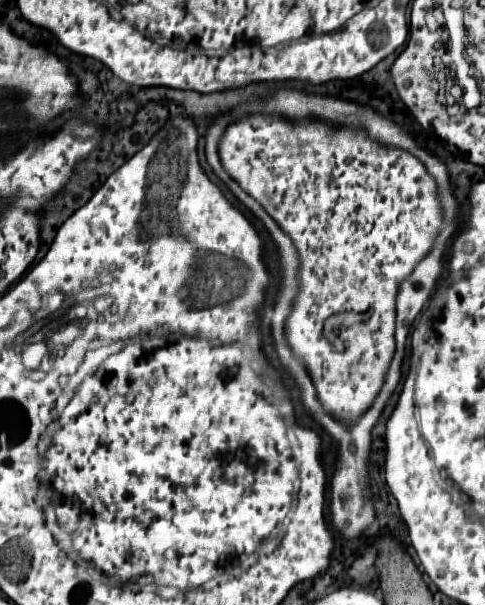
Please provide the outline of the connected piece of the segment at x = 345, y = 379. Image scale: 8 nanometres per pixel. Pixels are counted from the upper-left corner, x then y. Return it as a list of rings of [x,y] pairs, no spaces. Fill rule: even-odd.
[[[250,116],[246,120],[240,120],[236,124],[230,124],[224,132],[224,136],[220,138],[220,158],[224,168],[234,176],[234,180],[252,196],[256,198],[266,210],[268,214],[280,224],[280,228],[294,240],[298,254],[300,254],[300,294],[294,302],[294,310],[288,318],[286,324],[286,336],[290,342],[290,348],[296,352],[296,356],[300,356],[300,360],[308,366],[310,376],[314,380],[316,392],[320,402],[324,404],[324,408],[328,408],[328,412],[338,418],[342,424],[352,426],[372,404],[372,400],[376,398],[376,392],[380,392],[382,384],[384,384],[384,376],[388,370],[388,364],[394,356],[394,320],[396,320],[396,288],[400,286],[400,280],[404,280],[404,276],[408,276],[408,272],[412,272],[412,268],[418,264],[420,258],[424,258],[430,250],[432,250],[432,240],[436,240],[436,232],[440,230],[442,224],[442,208],[438,204],[438,194],[436,194],[436,182],[430,178],[430,174],[426,172],[426,168],[420,164],[420,160],[416,160],[412,154],[404,152],[404,150],[394,150],[394,148],[386,148],[380,146],[378,142],[370,140],[366,134],[362,134],[356,128],[344,128],[340,132],[330,132],[328,126],[318,124],[314,120],[310,122],[300,122],[300,124],[292,124],[290,120],[284,120],[280,116]],[[344,312],[354,312],[354,314],[366,314],[368,318],[362,324],[354,324],[352,328],[347,329],[334,340],[326,336],[326,320],[334,314],[344,314]]]

